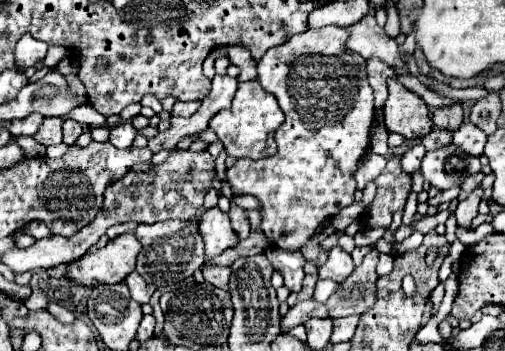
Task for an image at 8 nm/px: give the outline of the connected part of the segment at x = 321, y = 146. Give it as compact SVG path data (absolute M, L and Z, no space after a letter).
M322 27L322 29L308 29L304 35L294 35L292 39L288 39L286 43L282 43L280 47L272 47L270 51L264 53L264 57L258 61L258 81L260 85L272 93L280 103L280 109L286 115L286 121L276 129L276 143L278 143L278 151L272 157L264 157L264 159L238 159L236 165L232 169L228 169L228 183L232 187L234 193L248 193L254 195L260 203L260 215L262 215L262 223L260 229L264 231L264 235L268 237L268 241L284 251L298 251L326 221L330 221L334 215L338 215L340 209L348 207L354 203L354 191L356 191L356 181L354 181L354 173L358 169L358 161L364 157L368 143L370 143L370 129L374 123L374 93L372 87L368 85L366 73L364 73L364 59L352 51L348 51L344 47L344 39L348 39L348 33L344 27Z

